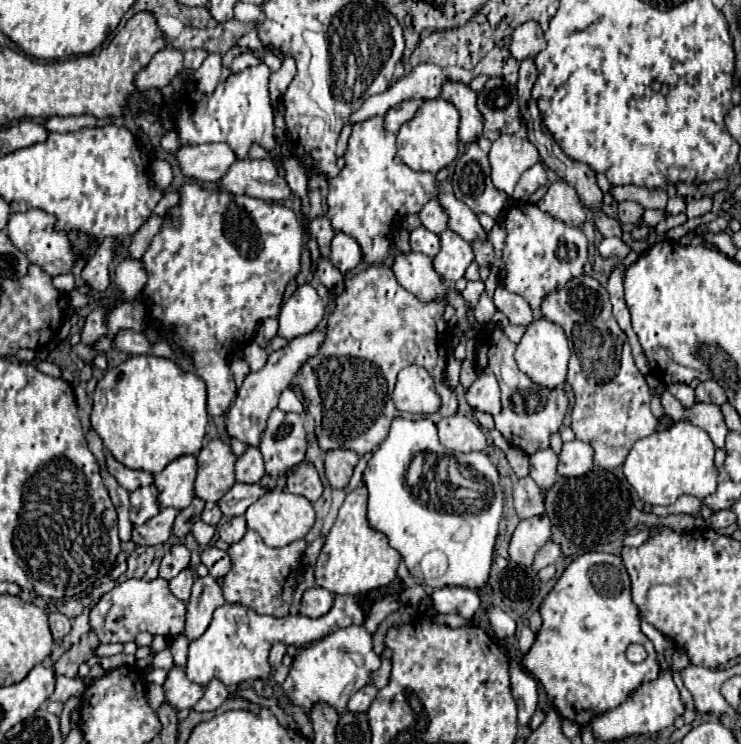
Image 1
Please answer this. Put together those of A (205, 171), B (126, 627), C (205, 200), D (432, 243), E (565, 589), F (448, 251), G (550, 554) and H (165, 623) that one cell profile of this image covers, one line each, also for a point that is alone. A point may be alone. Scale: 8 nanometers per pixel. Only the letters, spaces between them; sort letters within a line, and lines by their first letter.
A
B H
C
D
E
F
G

